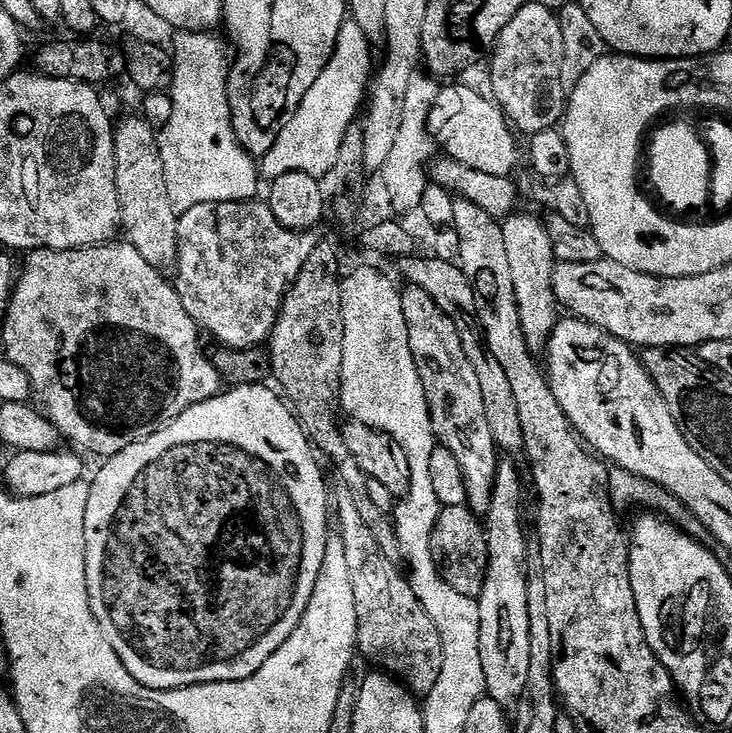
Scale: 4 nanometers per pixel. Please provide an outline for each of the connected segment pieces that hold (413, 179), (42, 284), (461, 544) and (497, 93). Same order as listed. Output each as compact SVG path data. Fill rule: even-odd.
M417 70L410 78L410 86L406 89L406 99L402 102L402 127L398 130L390 155L378 173L379 179L384 179L384 192L388 195L389 202L396 208L419 209L422 194L426 194L428 189L429 165L438 152L436 139L428 129L428 119L440 89L441 85L438 83L437 77L425 74L423 71Z
M109 242L95 244L93 248L75 248L55 252L49 248L41 248L27 253L23 257L22 267L14 280L12 297L8 303L8 313L2 322L4 328L4 348L7 359L14 362L14 366L22 366L26 370L26 378L30 378L32 387L31 403L37 412L42 413L47 420L60 431L61 437L68 440L77 449L85 453L93 452L99 458L117 456L126 446L134 446L134 442L145 440L159 428L163 428L174 418L178 418L187 408L195 404L206 402L210 398L220 395L222 381L218 370L214 370L211 359L200 349L200 336L196 324L186 314L186 306L182 306L182 298L178 298L175 287L164 278L161 269L150 266L138 250L129 242Z
M467 506L441 507L430 546L440 577L450 582L450 586L454 586L458 594L479 597L488 569L488 538L481 517Z
M539 2L522 6L502 30L491 49L491 56L491 95L513 129L531 138L542 130L557 127L566 111L566 89L560 77L562 26L559 15Z

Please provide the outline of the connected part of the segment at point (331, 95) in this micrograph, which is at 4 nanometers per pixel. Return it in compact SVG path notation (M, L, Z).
M349 18L344 21L342 30L338 34L336 49L332 57L326 62L322 74L318 74L318 82L306 90L306 98L292 111L291 116L284 121L282 130L270 150L265 153L258 164L258 171L265 181L271 182L282 178L282 174L297 172L310 174L317 178L327 177L328 171L334 166L338 158L338 146L342 146L342 138L346 138L346 130L357 119L356 111L361 111L366 97L370 92L370 81L374 75L374 60L372 64L373 45L368 43L368 35L358 26L356 21Z

